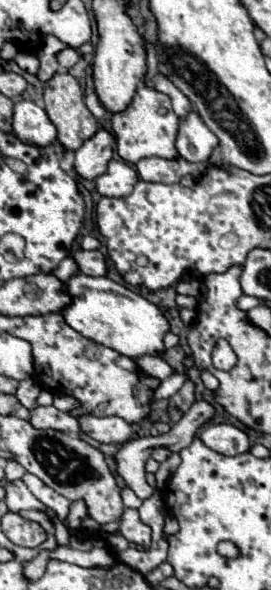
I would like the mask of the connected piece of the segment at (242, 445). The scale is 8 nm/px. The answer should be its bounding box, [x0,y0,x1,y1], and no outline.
[200,424,250,456]

